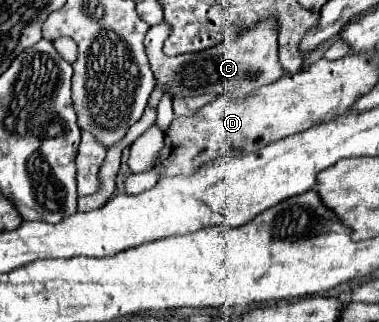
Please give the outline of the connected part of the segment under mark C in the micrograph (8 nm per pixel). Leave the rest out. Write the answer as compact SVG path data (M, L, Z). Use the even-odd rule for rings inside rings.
M273 17L267 21L259 21L259 25L253 25L251 29L237 33L235 37L215 45L213 49L199 51L197 55L167 57L163 53L163 41L167 39L169 31L171 27L165 21L161 21L159 25L153 25L145 37L145 49L157 83L165 85L165 91L171 97L177 97L177 95L189 97L189 95L203 95L203 93L211 93L211 95L235 93L237 97L243 97L283 77L283 67L277 59L279 25L275 25Z

